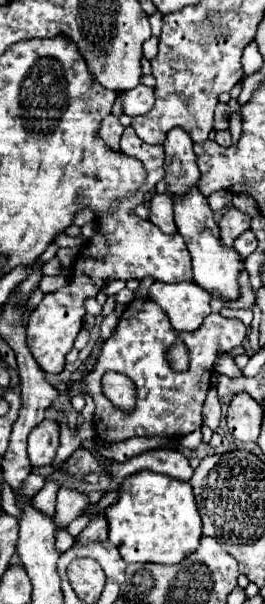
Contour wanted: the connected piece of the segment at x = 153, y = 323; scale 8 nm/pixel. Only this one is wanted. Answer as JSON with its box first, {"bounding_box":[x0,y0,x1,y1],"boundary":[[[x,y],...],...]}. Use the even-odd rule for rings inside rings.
{"bounding_box":[82,298,246,444],"boundary":[[[134,298],[124,308],[124,312],[120,316],[120,322],[118,322],[118,328],[114,330],[112,338],[106,340],[106,344],[102,348],[102,354],[98,358],[96,370],[90,372],[84,378],[82,390],[86,394],[90,394],[94,404],[96,404],[96,410],[94,410],[94,432],[96,432],[96,438],[100,442],[104,442],[104,444],[116,444],[116,442],[122,442],[122,440],[128,440],[128,438],[134,438],[134,436],[144,436],[144,438],[152,438],[152,436],[182,438],[182,436],[198,430],[202,426],[202,404],[204,404],[206,392],[210,388],[210,376],[212,376],[212,370],[214,370],[214,362],[216,362],[218,356],[228,354],[232,348],[240,346],[244,338],[246,338],[246,326],[238,318],[224,318],[222,314],[210,314],[204,320],[204,324],[198,330],[194,330],[194,332],[178,332],[178,330],[172,328],[168,316],[162,312],[162,308],[158,304],[154,304],[150,298]],[[176,338],[184,340],[184,344],[188,346],[190,356],[192,356],[190,370],[186,370],[186,372],[172,372],[170,366],[168,366],[168,360],[166,360],[166,352],[176,342]],[[106,370],[116,370],[116,372],[128,376],[136,384],[136,408],[132,412],[123,413],[104,396],[104,392],[102,392],[102,376],[104,376]]]}

